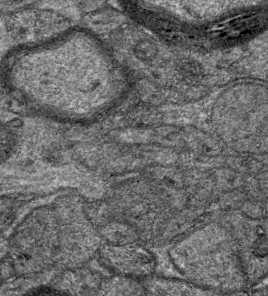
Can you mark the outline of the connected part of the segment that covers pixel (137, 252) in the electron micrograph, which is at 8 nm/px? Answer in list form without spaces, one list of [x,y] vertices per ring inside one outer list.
[[[104,242],[96,258],[116,274],[141,279],[154,273],[155,258],[141,242],[124,245]]]

